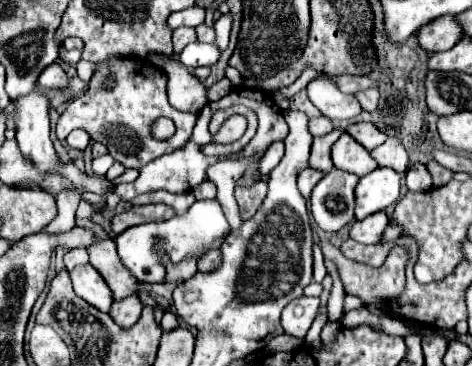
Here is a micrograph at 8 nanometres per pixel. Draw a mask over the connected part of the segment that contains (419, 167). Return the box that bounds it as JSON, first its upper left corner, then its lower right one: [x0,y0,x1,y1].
[406,164,432,190]

